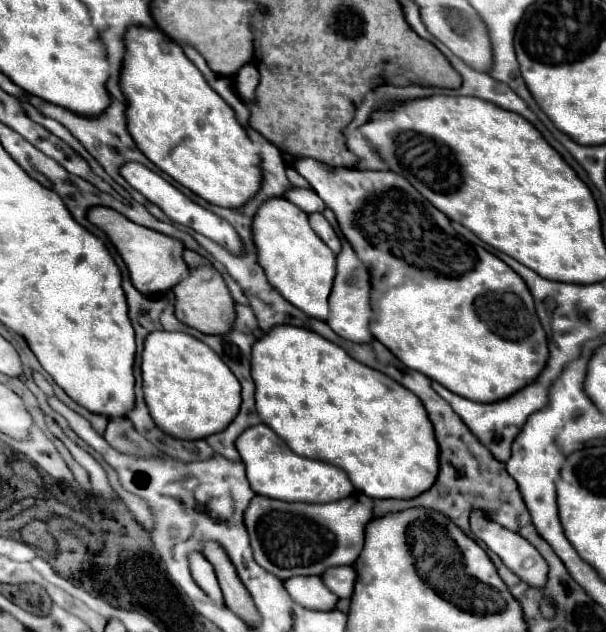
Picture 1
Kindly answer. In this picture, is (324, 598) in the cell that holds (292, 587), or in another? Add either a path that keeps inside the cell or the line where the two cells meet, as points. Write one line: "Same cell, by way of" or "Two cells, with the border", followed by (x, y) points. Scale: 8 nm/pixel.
Same cell, by way of (309, 596)

